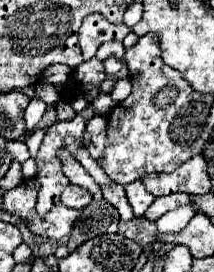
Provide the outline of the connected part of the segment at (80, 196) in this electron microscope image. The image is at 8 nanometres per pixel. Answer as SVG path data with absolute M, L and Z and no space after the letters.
M68 185L66 189L64 189L64 193L62 193L62 203L66 205L66 207L72 207L72 209L82 209L82 207L86 207L88 203L92 201L92 195L84 189L84 187L80 187L80 185Z

